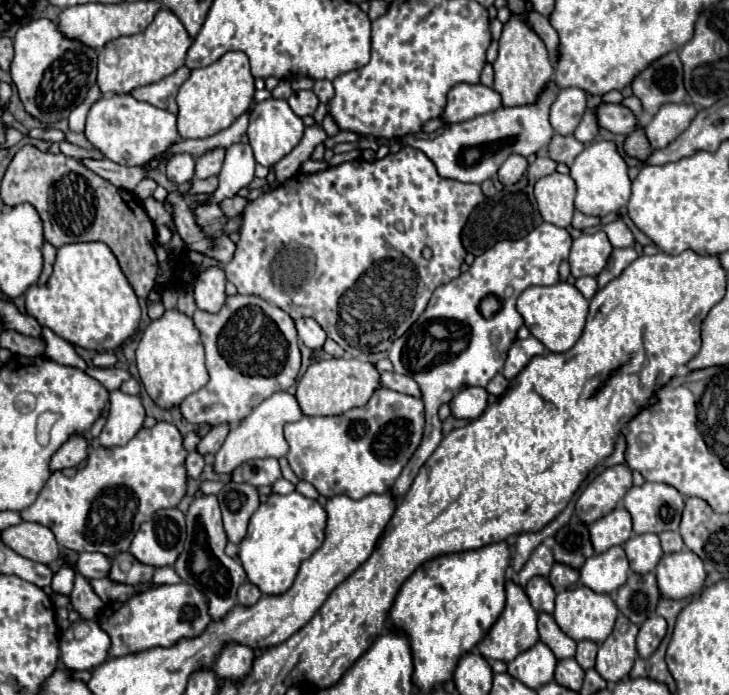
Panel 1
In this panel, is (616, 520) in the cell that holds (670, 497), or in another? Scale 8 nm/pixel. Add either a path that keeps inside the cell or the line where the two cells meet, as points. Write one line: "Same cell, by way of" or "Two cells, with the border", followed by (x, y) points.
Two cells, with the border (622, 502), (623, 505), (626, 507), (626, 510), (628, 510), (628, 512), (632, 515), (634, 534)

